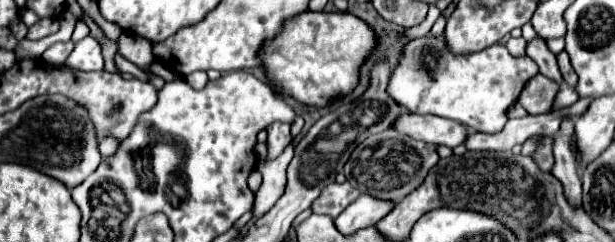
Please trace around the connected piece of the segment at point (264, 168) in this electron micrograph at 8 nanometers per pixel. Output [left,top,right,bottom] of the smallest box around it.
[253,143,293,217]

